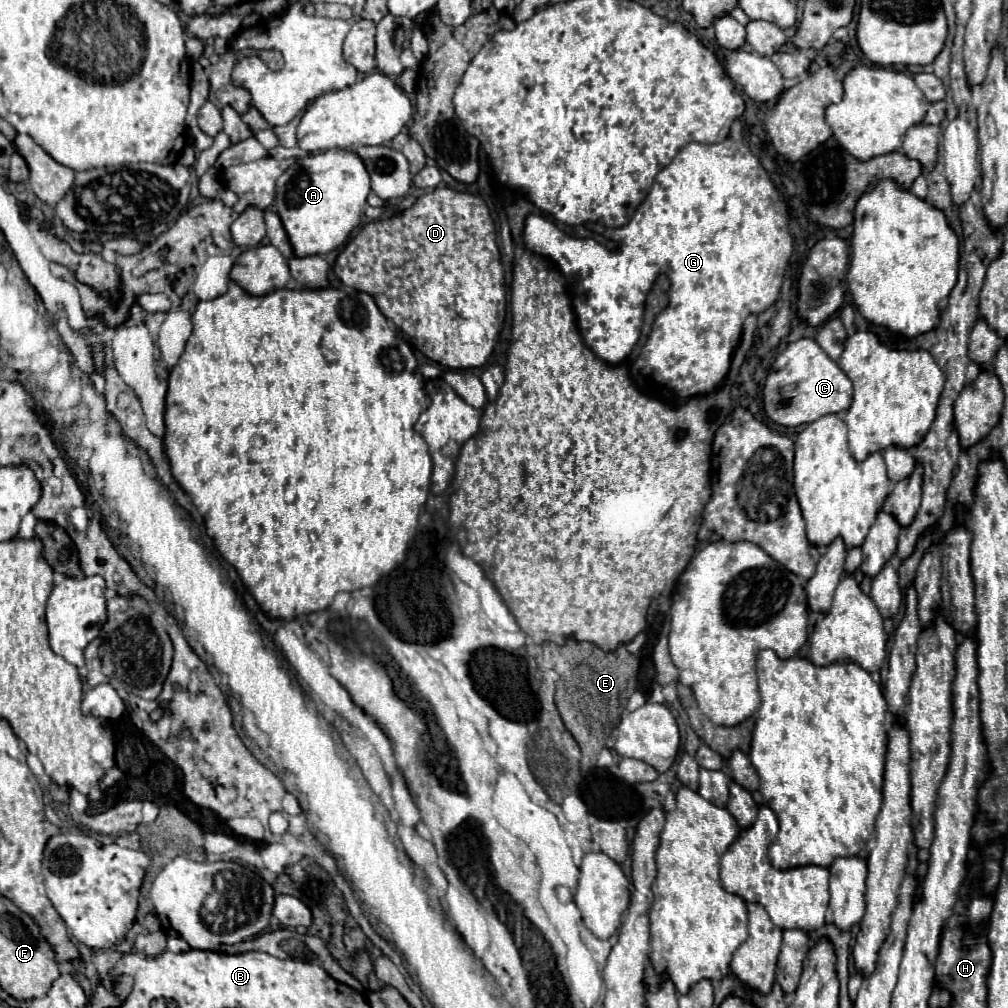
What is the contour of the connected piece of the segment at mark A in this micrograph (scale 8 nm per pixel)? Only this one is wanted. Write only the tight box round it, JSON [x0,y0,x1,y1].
[276,150,370,256]

